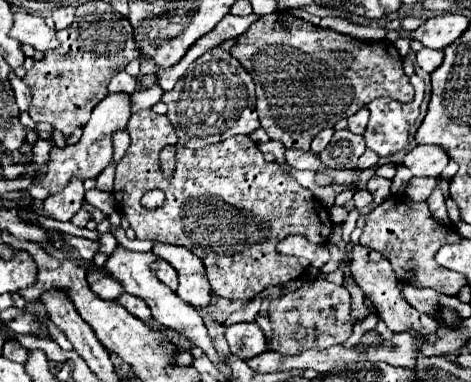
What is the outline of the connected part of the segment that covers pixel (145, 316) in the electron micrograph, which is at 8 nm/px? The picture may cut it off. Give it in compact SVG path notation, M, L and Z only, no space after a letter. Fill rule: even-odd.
M124 292L116 302L120 302L120 304L122 304L130 314L134 314L136 318L140 318L140 320L144 320L144 322L150 322L150 320L152 320L152 314L150 314L150 310L148 310L148 306L146 306L144 300L140 300L140 298Z

